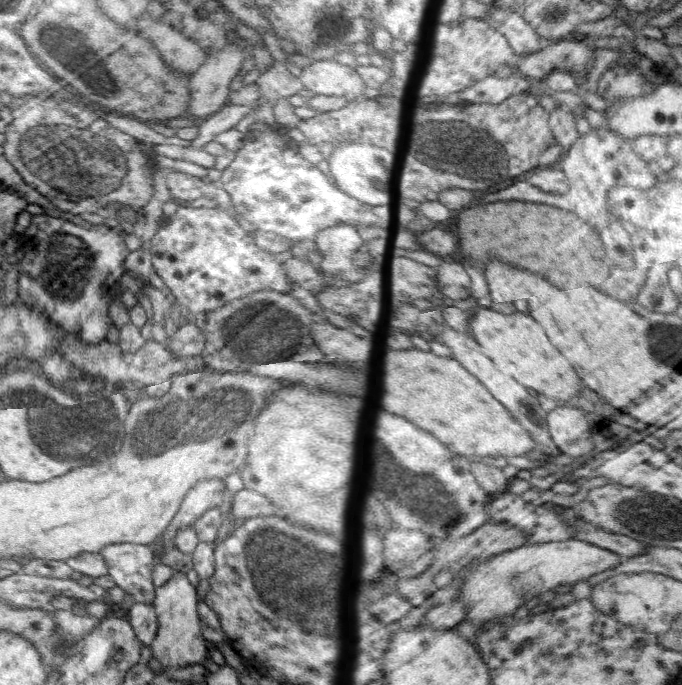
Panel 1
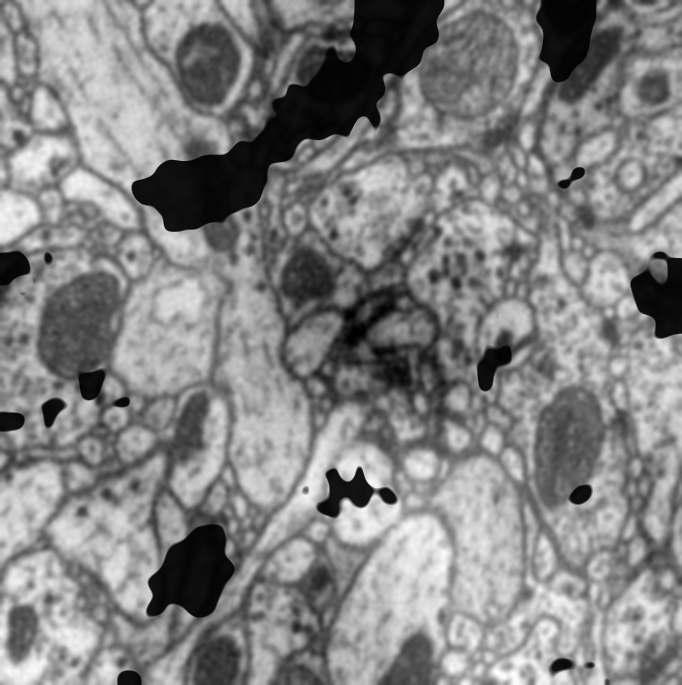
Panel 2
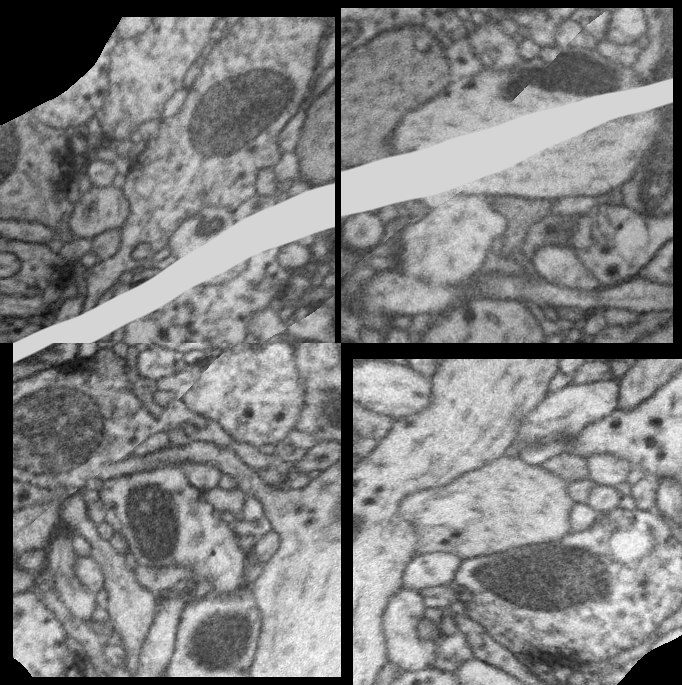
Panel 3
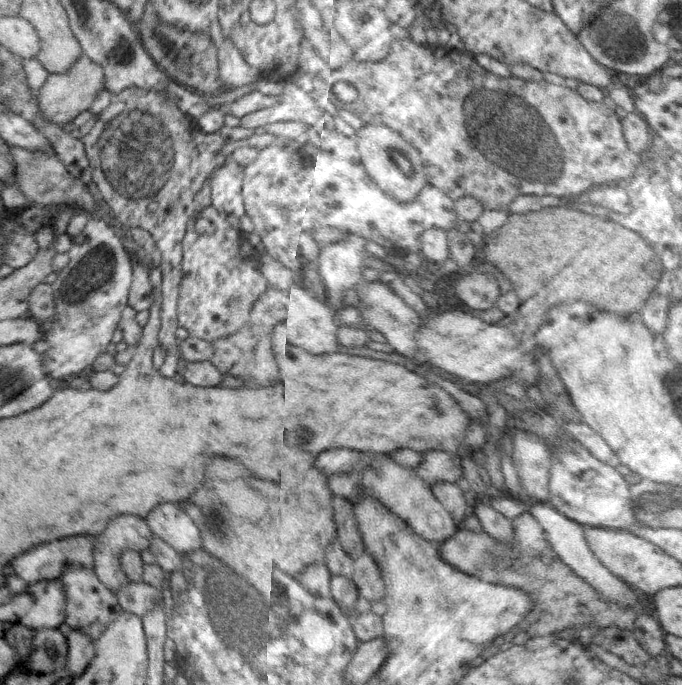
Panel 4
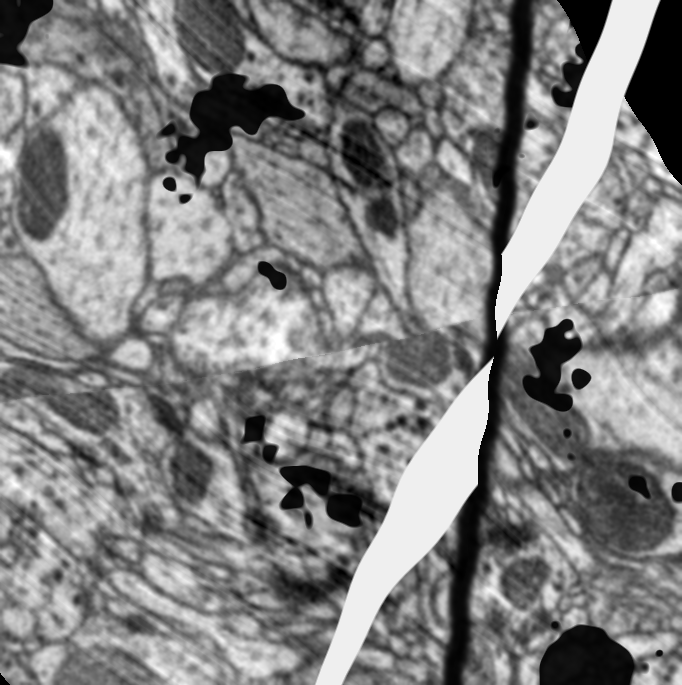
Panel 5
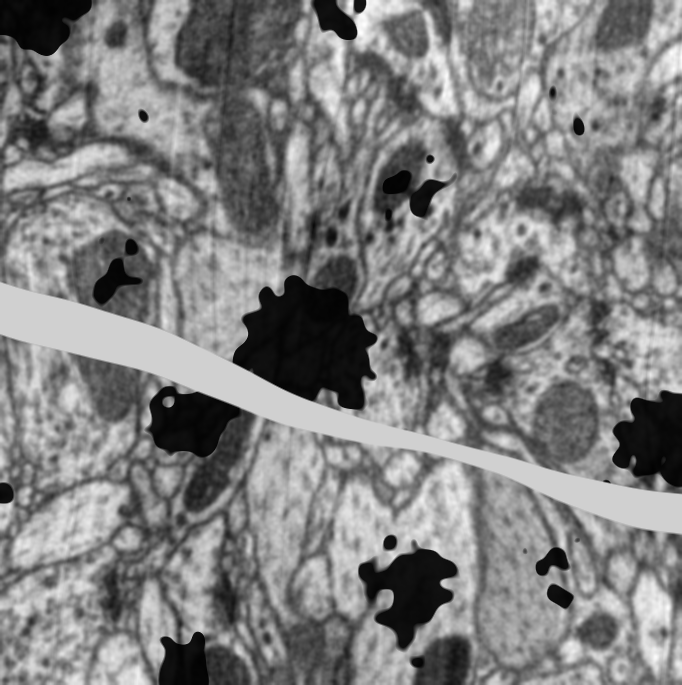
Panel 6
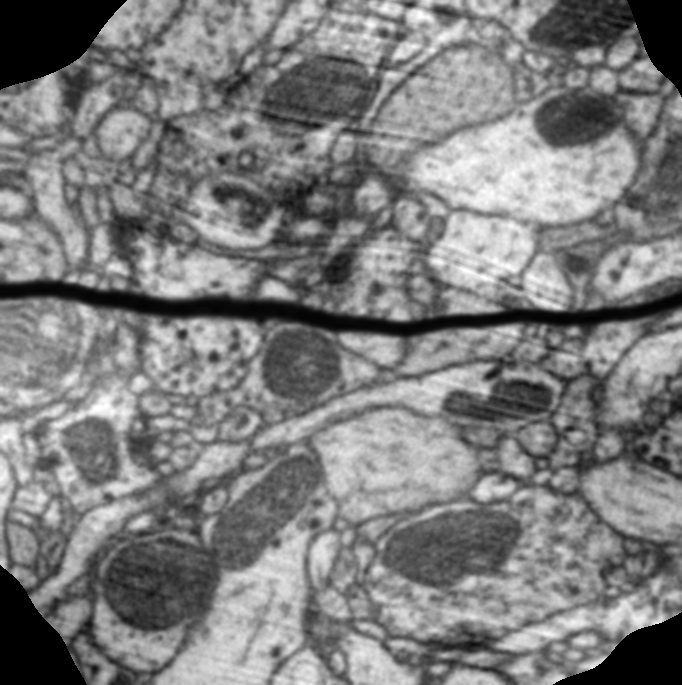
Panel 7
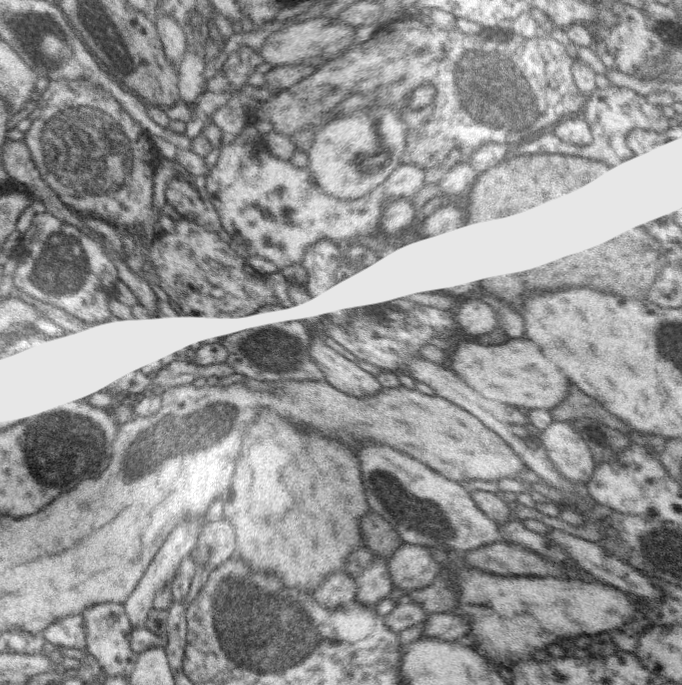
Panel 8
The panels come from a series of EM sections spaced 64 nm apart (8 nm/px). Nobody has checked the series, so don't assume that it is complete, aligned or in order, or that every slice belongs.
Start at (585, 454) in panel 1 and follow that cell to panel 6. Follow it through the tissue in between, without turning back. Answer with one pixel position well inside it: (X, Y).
(310, 588)

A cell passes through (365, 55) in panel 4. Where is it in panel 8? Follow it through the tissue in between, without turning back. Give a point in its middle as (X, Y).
(304, 40)

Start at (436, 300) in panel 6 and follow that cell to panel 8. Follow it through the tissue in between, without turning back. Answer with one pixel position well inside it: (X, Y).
(321, 259)

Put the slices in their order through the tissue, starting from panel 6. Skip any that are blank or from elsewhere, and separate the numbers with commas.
6, 5, 7, 1, 8, 2, 3, 4

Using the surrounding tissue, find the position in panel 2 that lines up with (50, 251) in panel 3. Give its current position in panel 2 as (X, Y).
(609, 222)

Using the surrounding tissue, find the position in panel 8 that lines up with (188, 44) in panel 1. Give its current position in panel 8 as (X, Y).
(177, 21)

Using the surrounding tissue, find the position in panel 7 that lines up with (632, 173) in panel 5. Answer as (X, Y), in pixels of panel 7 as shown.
(450, 654)

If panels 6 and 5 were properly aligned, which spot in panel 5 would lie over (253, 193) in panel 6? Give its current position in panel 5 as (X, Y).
(516, 391)

